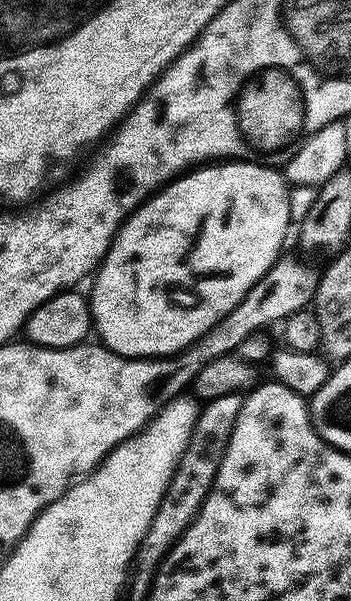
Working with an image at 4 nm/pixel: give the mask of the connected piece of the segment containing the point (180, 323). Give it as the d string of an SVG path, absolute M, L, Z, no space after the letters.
M229 160L227 163L212 163L207 167L197 168L187 175L181 175L171 183L163 186L152 194L136 212L128 216L127 221L116 230L116 238L108 248L102 264L94 274L96 282L90 292L92 306L92 323L95 336L118 355L123 357L143 357L145 359L167 359L175 354L183 353L188 346L193 345L200 337L206 335L220 320L248 294L260 280L270 271L270 267L281 256L284 236L290 226L290 207L288 206L289 186L285 178L275 168L261 165L254 161Z

